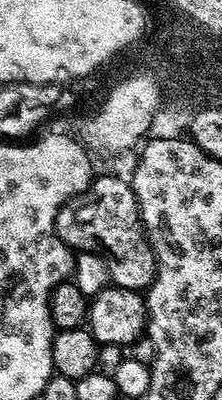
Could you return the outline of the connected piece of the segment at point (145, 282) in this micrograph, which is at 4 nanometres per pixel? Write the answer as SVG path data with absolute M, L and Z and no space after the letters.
M95 175L83 192L76 194L67 204L62 205L61 210L56 214L56 230L58 237L75 253L99 252L106 260L111 281L119 288L127 288L133 292L145 290L150 287L158 272L158 259L154 256L150 237L146 235L146 229L142 226L142 215L138 213L138 203L129 179Z

